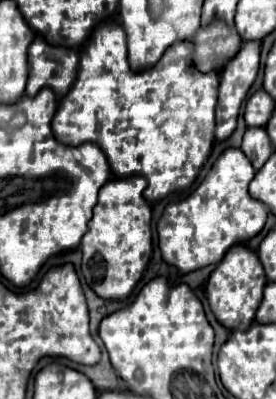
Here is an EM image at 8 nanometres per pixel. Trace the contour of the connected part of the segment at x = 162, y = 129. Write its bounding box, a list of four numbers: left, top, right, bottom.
[53,25,219,203]

